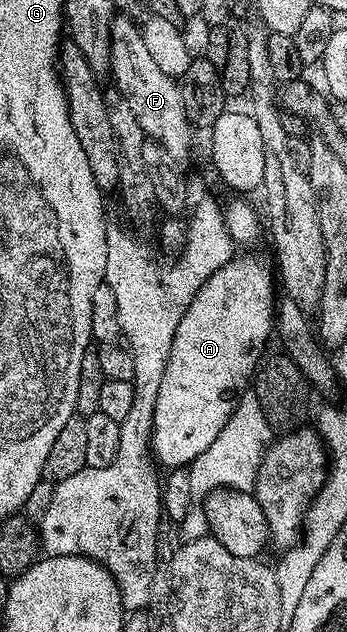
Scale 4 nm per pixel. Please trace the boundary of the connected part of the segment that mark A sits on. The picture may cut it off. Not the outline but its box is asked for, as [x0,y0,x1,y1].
[150,252,275,467]

